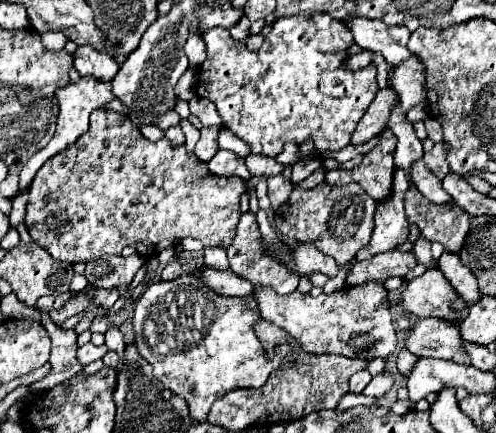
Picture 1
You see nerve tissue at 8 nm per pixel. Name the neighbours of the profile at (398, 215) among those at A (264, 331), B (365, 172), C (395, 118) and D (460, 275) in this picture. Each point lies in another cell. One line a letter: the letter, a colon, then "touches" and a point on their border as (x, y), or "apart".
A: apart
B: touches (390, 187)
C: touches (403, 171)
D: apart

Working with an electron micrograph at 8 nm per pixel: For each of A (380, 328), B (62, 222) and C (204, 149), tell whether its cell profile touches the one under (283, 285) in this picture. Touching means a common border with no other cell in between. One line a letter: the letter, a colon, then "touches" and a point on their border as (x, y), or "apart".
A: touches (274, 289)
B: touches (235, 232)
C: apart

